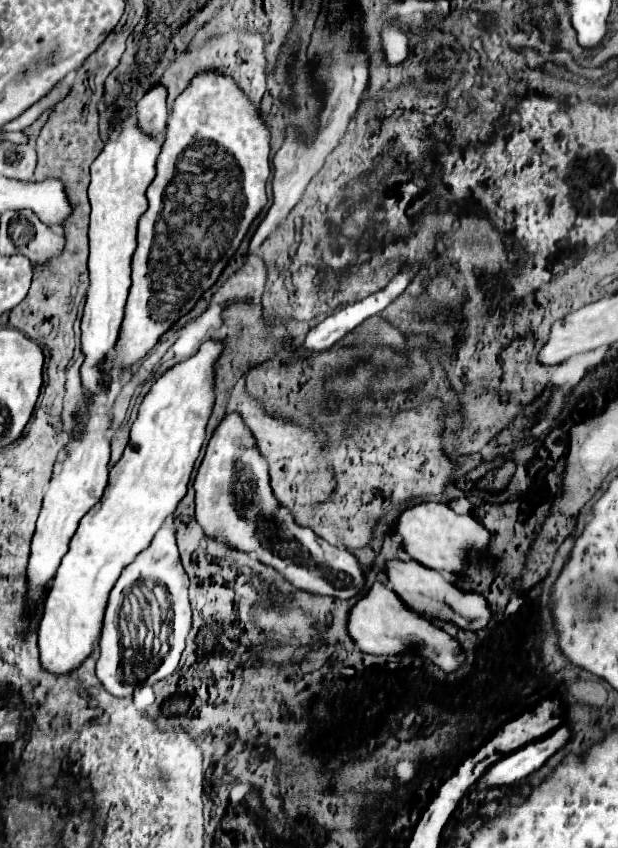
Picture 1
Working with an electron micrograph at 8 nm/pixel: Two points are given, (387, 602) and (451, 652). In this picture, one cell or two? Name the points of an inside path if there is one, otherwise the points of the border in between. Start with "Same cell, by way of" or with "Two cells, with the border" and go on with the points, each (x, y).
Same cell, by way of (414, 627)

